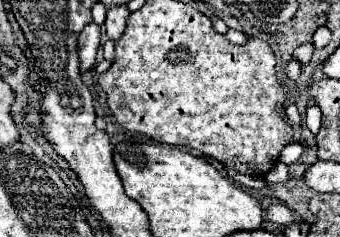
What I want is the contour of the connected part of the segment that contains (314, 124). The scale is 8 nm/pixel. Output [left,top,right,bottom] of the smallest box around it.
[307,106,321,132]

